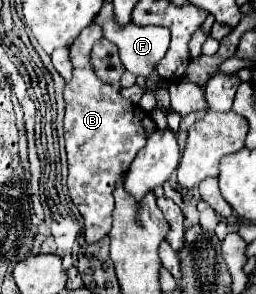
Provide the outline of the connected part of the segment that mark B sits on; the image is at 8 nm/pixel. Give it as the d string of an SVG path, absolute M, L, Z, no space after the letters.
M91 24L81 30L71 50L73 78L65 86L65 150L69 160L67 188L71 200L77 204L85 222L87 244L99 242L111 230L111 214L115 208L113 190L117 180L127 172L135 154L145 146L149 134L157 130L151 116L139 110L135 104L121 98L119 90L99 82L89 64L91 46L103 38L99 24Z

